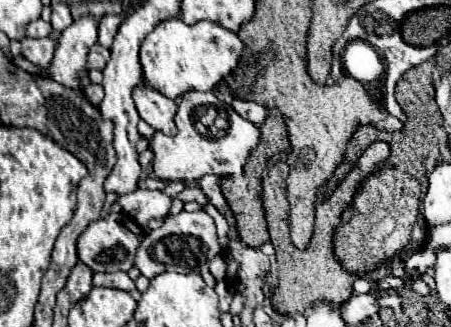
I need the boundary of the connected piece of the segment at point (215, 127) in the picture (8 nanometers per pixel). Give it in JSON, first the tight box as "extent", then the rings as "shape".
{"extent":[151,91,259,183],"shape":[[[211,91],[185,93],[175,115],[175,125],[179,129],[175,137],[157,131],[151,139],[153,173],[163,181],[179,179],[191,183],[199,181],[203,175],[241,175],[249,151],[259,143],[259,127],[237,115],[233,107],[219,101]]]}

